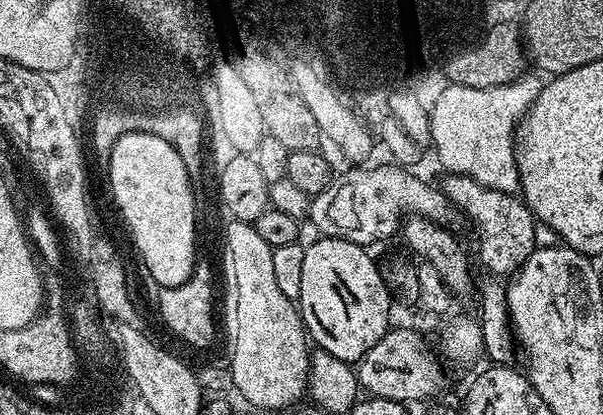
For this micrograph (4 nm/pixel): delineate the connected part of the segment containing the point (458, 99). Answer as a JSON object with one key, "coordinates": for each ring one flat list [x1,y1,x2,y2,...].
{"coordinates":[[526,73,514,83,487,89,450,85,432,100,429,113,431,147,437,150,437,159,448,174,463,175,480,187,502,195,520,192,515,128,525,118,543,86,542,80,532,79,531,75]]}

